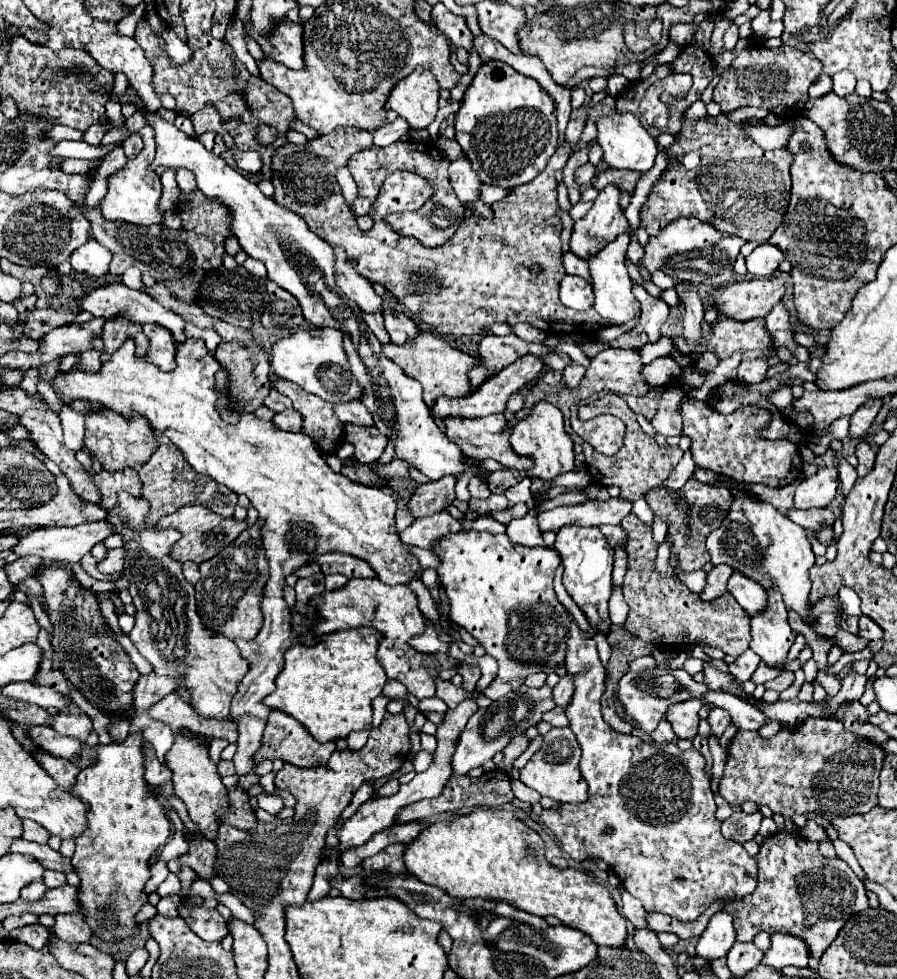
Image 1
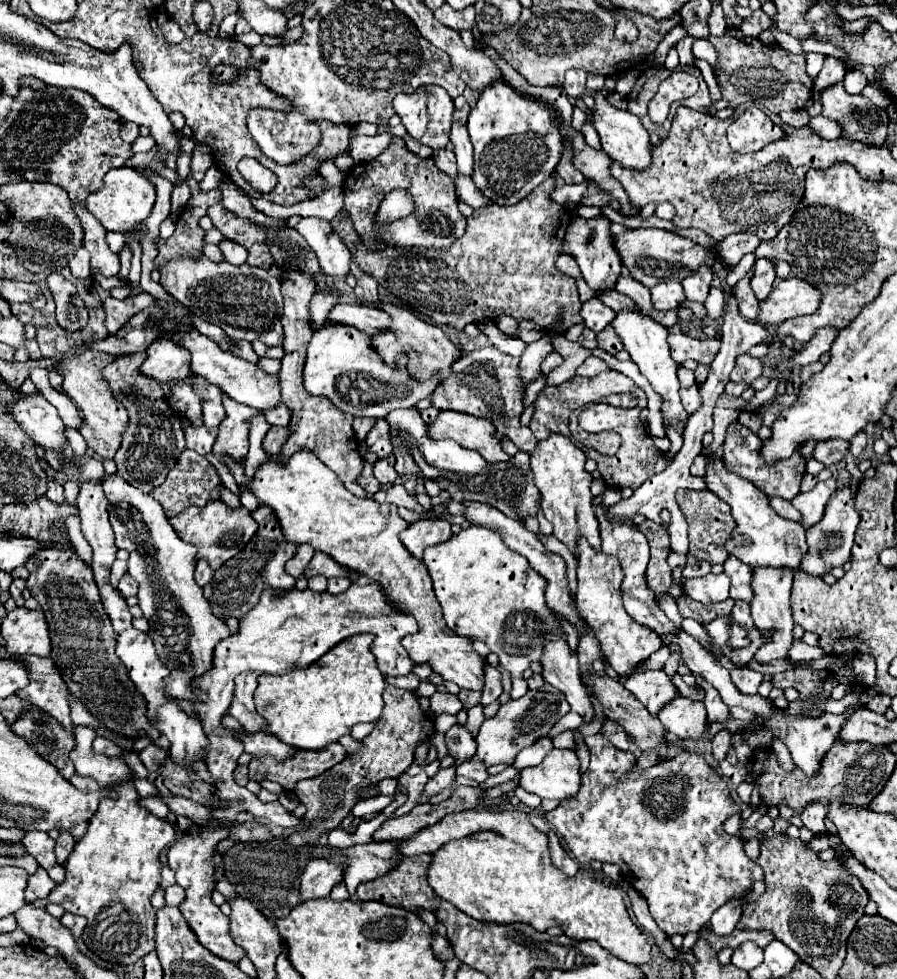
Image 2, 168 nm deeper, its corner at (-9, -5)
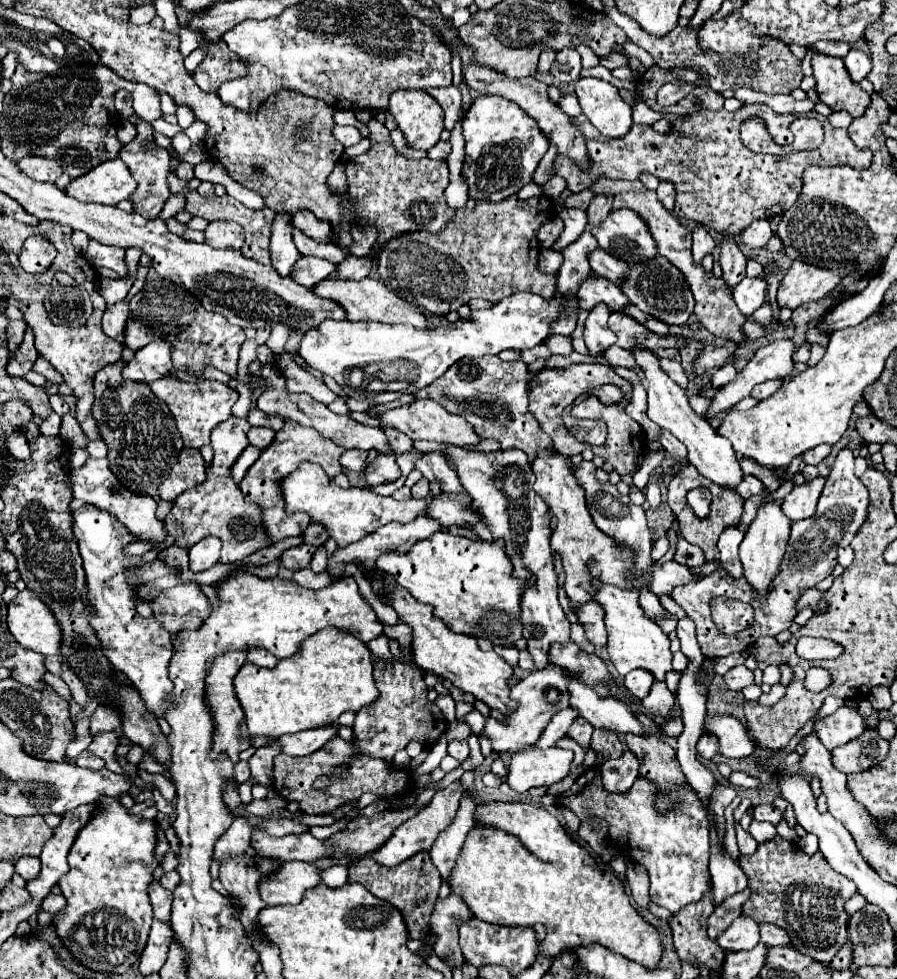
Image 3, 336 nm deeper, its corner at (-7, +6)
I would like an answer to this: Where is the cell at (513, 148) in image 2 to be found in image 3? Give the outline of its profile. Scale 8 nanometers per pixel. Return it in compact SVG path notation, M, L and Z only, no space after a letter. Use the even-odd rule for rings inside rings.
M480 95L462 119L464 139L466 139L466 159L464 177L470 185L472 199L502 201L516 195L532 175L550 147L548 137L540 131L538 123L524 115L516 103L500 99L498 95Z

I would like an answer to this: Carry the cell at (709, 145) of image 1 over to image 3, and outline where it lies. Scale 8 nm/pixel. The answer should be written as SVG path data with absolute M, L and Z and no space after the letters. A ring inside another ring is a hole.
M762 103L742 105L738 111L710 111L696 105L696 111L672 121L668 133L658 133L652 127L634 125L626 137L608 139L584 119L572 119L586 137L588 155L592 161L590 173L584 173L574 161L558 155L554 169L568 181L568 189L578 193L588 189L596 175L608 179L636 181L642 173L652 173L660 181L670 181L676 189L674 215L684 221L694 221L720 235L738 235L756 219L774 219L782 215L798 197L802 189L802 173L808 165L850 165L854 169L868 169L872 151L858 149L846 129L834 129L828 117L816 115L826 123L826 137L820 149L794 151L790 155L756 155L740 143L738 127L748 115L760 115ZM748 163L748 171L744 171ZM776 179L776 183L772 183Z

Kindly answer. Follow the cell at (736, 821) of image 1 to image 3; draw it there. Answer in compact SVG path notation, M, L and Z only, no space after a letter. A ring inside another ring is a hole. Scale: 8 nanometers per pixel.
M766 803L766 805L756 805L754 807L754 819L756 821L770 821L770 823L778 823L780 821L780 811L778 807L774 807L772 803Z

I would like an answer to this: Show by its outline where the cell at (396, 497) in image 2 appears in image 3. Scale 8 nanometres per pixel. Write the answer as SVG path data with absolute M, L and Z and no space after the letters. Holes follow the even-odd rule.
M440 493L436 497L430 499L428 507L426 507L426 515L436 519L440 525L450 527L450 525L458 525L462 527L464 523L476 523L480 519L476 519L466 507L472 503L472 499L464 493L464 495L448 495L448 493Z

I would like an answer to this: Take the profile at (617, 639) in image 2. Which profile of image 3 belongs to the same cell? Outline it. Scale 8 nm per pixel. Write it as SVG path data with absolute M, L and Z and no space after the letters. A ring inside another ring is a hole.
M592 579L596 587L594 601L604 607L604 623L608 629L608 655L620 675L630 673L632 669L648 669L656 681L664 681L664 675L672 671L672 653L670 653L670 639L662 633L662 629L650 621L638 605L638 589L620 589L606 583L598 583Z

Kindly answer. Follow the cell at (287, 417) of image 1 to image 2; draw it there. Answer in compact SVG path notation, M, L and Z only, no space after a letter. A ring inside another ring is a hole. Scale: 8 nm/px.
M272 426L272 428L268 430L268 434L266 434L266 438L262 440L262 448L264 448L264 452L268 452L270 456L276 456L276 454L280 452L282 444L286 442L286 434L288 434L286 428Z

